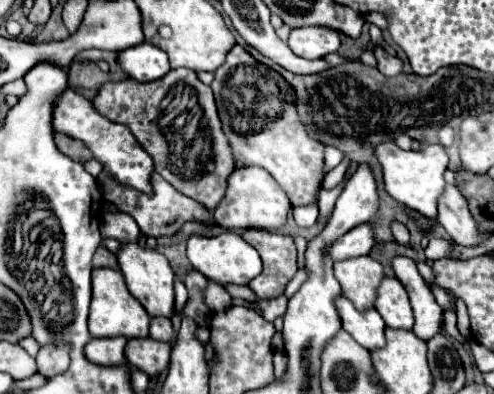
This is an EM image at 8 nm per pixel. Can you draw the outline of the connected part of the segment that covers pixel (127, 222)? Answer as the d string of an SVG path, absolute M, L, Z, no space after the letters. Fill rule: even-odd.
M111 210L103 212L103 220L101 222L103 240L115 238L119 242L137 242L139 234L141 234L141 230L139 230L137 222L129 214L111 212Z

